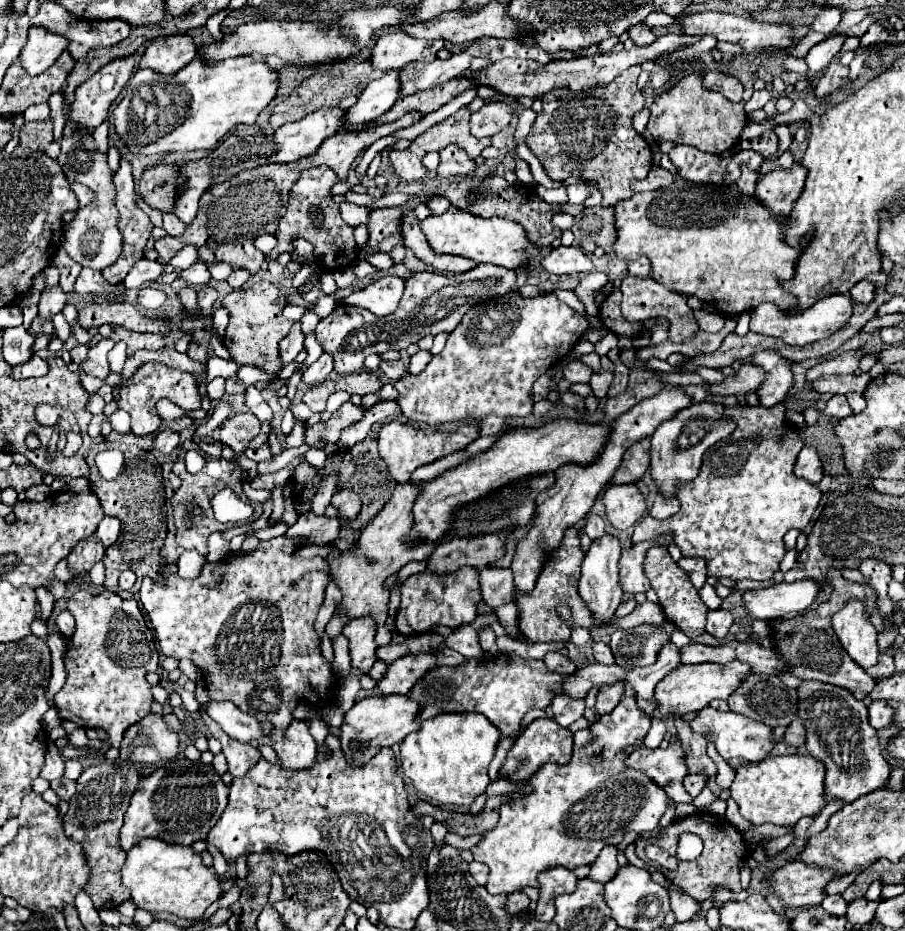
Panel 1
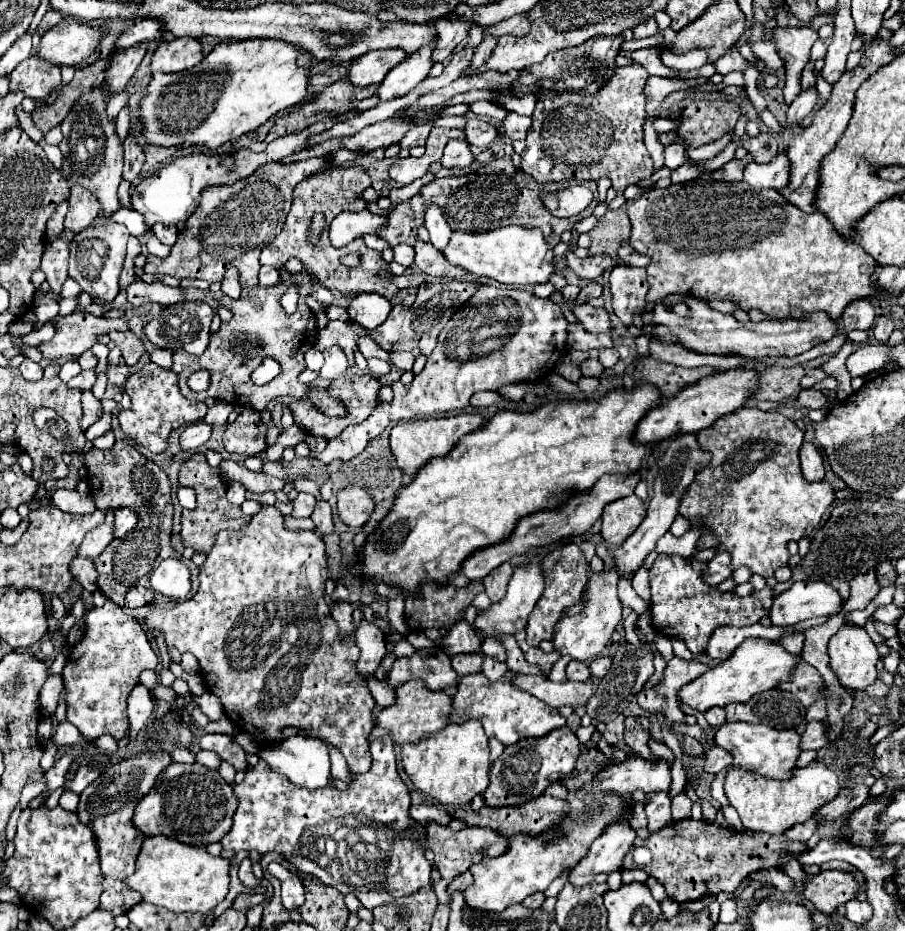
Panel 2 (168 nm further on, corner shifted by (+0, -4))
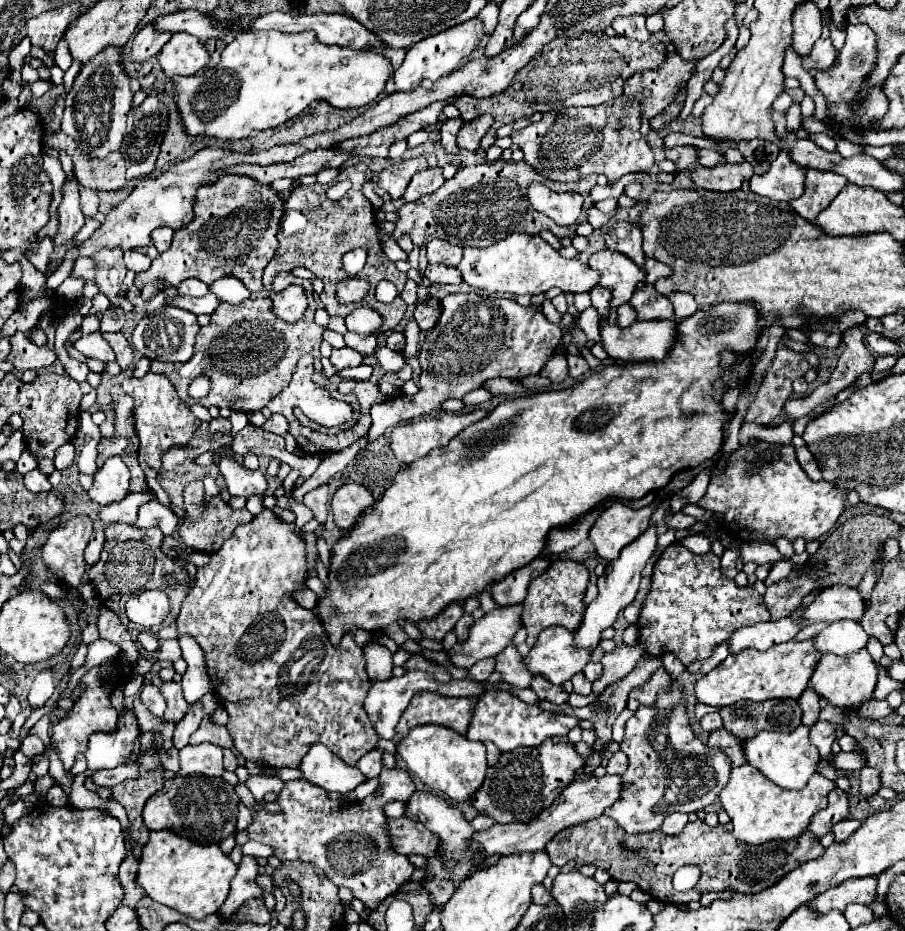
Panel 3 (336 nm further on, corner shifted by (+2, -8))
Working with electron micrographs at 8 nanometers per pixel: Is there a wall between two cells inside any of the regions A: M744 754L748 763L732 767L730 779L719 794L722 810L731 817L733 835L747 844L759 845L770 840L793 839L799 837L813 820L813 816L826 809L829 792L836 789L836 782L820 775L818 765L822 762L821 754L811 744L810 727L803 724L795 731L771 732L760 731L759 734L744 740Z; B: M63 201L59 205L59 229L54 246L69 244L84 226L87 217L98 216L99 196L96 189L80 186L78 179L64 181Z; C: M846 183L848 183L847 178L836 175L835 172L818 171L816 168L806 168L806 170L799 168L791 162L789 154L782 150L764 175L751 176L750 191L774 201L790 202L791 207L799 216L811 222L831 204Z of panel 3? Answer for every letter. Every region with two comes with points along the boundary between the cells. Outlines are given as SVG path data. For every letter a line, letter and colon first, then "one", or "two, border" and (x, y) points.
A: two, border (748, 761), (778, 786), (787, 789), (803, 788), (806, 782), (815, 773), (818, 773)
B: two, border (80, 186), (79, 203), (82, 215), (85, 218)
C: two, border (804, 170), (804, 189), (797, 198), (789, 201)

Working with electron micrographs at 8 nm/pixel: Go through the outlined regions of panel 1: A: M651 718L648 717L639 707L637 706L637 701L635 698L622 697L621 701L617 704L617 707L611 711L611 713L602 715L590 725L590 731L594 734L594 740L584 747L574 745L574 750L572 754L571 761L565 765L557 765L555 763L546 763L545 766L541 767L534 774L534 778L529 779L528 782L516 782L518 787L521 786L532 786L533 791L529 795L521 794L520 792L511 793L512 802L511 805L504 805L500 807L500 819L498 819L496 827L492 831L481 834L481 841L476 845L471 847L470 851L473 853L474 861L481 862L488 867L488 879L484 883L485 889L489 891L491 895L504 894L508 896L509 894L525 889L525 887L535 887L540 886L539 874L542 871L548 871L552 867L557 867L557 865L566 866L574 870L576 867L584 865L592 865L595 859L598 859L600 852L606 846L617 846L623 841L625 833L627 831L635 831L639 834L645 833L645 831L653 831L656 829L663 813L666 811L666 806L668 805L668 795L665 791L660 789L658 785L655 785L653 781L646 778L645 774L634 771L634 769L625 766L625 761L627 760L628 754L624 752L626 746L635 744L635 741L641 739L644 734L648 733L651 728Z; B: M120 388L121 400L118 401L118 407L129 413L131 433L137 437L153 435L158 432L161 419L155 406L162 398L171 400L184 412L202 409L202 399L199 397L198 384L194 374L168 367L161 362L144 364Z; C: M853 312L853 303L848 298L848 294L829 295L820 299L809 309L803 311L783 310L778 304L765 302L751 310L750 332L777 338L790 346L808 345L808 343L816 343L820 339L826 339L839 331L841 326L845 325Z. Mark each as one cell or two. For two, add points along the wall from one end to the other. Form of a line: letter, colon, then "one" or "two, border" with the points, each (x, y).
A: one
B: one
C: one

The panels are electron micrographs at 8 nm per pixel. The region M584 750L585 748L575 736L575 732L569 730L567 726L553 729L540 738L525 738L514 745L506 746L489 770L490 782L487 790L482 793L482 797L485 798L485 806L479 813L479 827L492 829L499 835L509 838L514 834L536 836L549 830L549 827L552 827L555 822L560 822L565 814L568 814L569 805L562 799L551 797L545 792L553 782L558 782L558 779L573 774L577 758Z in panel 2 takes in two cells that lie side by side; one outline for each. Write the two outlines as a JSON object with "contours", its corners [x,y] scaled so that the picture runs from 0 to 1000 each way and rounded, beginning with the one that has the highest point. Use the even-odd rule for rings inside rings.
{"contours":[[[[627,780],[611,783],[597,793],[580,793],[568,800],[559,801],[540,827],[540,844],[533,852],[536,864],[554,867],[575,866],[578,861],[588,861],[589,858],[601,853],[611,840],[633,831],[638,814],[645,806],[635,786],[629,784]]],[[[603,852],[575,866],[543,867],[536,864],[529,873],[529,888],[544,890],[559,900],[568,896],[592,898],[619,883],[628,869],[627,861]]]]}

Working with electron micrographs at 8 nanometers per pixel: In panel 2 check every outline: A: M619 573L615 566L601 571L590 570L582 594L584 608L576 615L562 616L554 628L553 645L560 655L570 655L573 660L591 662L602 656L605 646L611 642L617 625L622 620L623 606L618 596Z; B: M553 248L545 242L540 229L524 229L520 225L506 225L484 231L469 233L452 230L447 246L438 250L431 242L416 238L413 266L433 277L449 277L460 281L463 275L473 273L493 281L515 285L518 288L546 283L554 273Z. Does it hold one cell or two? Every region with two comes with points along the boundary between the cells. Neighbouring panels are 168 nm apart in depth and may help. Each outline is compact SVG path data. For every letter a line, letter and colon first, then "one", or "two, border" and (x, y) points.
A: one
B: two, border (440, 250), (439, 252), (449, 262), (456, 266), (461, 266), (468, 271)

